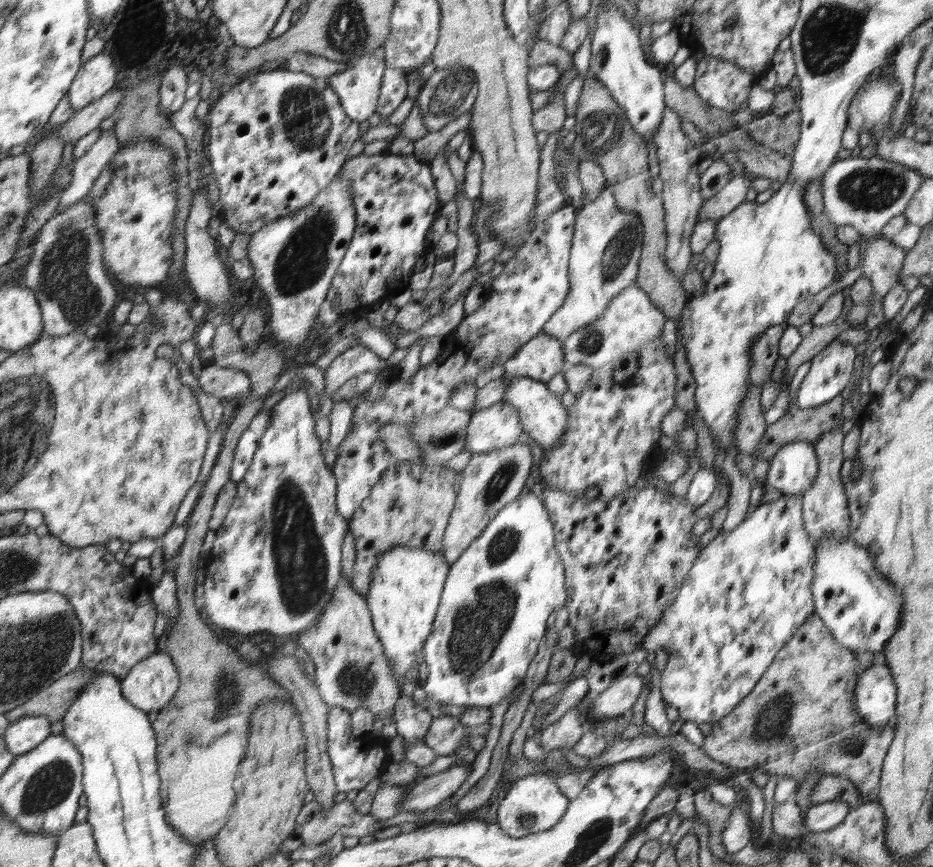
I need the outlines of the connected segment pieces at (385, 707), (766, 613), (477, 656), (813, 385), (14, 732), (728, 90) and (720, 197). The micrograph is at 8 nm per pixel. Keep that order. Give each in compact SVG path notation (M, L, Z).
M343 571L321 618L298 634L297 644L308 652L314 662L315 684L328 706L340 706L350 712L366 708L368 712L390 720L395 714L395 704L401 698L401 686L373 628L368 601L352 587L351 582L352 577L345 576Z
M781 495L775 502L762 502L750 516L744 519L734 530L728 532L720 531L719 535L709 542L702 551L702 560L694 565L694 572L690 573L690 580L685 580L680 594L670 608L664 612L661 622L649 632L649 636L643 640L645 650L655 651L658 648L664 648L668 655L666 668L661 672L660 686L663 700L668 706L677 708L681 720L693 720L696 723L719 722L726 715L744 702L745 696L750 692L758 682L766 669L772 664L778 651L794 636L794 633L801 624L805 623L812 614L816 612L816 601L813 596L813 579L815 576L814 568L814 546L808 542L808 536L802 528L802 495Z
M526 492L517 496L490 522L456 563L451 564L450 580L445 580L442 608L433 622L430 644L426 644L423 660L429 669L423 689L434 702L454 706L490 707L512 693L512 682L524 680L524 668L530 666L542 637L546 634L548 616L560 610L567 594L564 590L564 567L554 548L551 518L546 518L542 499Z
M832 342L810 360L812 367L800 384L797 408L815 408L841 395L854 372L857 346Z
M25 716L10 725L4 738L12 752L23 755L40 747L53 735L52 723L49 716Z
M704 55L697 62L693 89L714 108L735 114L748 98L754 75L721 58Z
M742 172L741 176L732 176L730 180L717 194L701 203L698 219L719 221L730 214L737 206L745 201L745 196L752 180L756 177L752 174Z

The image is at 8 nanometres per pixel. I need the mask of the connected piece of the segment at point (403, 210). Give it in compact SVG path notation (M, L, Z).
M360 154L341 168L341 174L351 177L353 205L358 208L358 232L353 234L354 244L349 244L350 252L346 252L346 260L341 260L342 272L333 276L334 288L329 288L330 296L327 296L327 300L337 314L345 314L346 310L374 304L384 296L396 296L402 292L400 286L410 280L416 260L424 254L426 234L440 210L430 166L418 162L416 158L406 158L406 155Z

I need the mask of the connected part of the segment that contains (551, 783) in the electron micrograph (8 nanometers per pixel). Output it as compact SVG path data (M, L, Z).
M534 773L513 780L498 805L498 823L510 838L522 838L529 834L552 830L569 810L571 800L560 793L554 776Z

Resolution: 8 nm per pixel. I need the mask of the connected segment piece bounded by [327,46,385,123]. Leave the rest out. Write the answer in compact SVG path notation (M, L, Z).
M377 48L374 54L365 54L352 66L329 76L328 84L341 97L345 112L350 120L359 123L376 120L382 74L385 69L384 48Z

